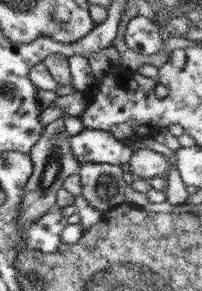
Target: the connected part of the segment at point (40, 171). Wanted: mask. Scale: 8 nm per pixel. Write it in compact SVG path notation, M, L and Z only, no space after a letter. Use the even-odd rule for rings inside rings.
M64 117L51 121L40 134L38 141L32 145L27 153L31 157L31 174L23 187L20 212L17 222L19 233L25 236L25 229L44 214L52 211L55 207L55 195L61 188L63 179L72 174L77 174L79 163L73 156L69 145L69 135L64 130Z

